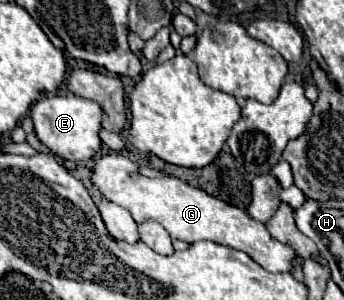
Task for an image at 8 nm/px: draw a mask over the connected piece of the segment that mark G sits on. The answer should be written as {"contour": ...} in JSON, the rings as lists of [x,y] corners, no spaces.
{"contour":[[[110,153],[102,155],[96,161],[96,167],[92,171],[92,183],[98,185],[98,189],[108,201],[128,209],[136,223],[154,219],[170,233],[172,239],[182,239],[188,243],[200,239],[216,241],[220,245],[248,253],[258,265],[262,265],[270,273],[292,271],[292,261],[296,257],[294,247],[274,239],[264,223],[248,217],[248,211],[214,197],[204,189],[192,187],[178,177],[172,175],[162,175],[156,179],[144,177],[136,171],[136,163],[132,163],[128,157],[120,153]]]}

